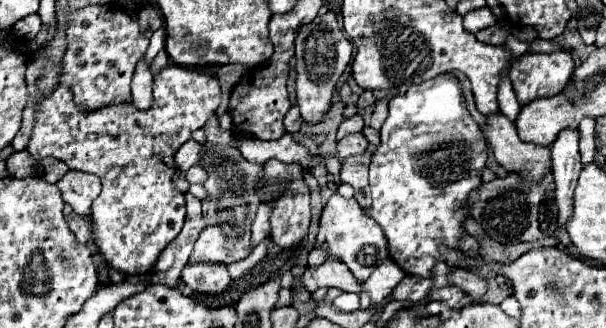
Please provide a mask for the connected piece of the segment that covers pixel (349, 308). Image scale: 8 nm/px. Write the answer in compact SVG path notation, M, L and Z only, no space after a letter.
M345 292L341 296L337 296L333 300L333 306L339 308L341 312L353 312L359 308L359 294L353 294L353 292Z

